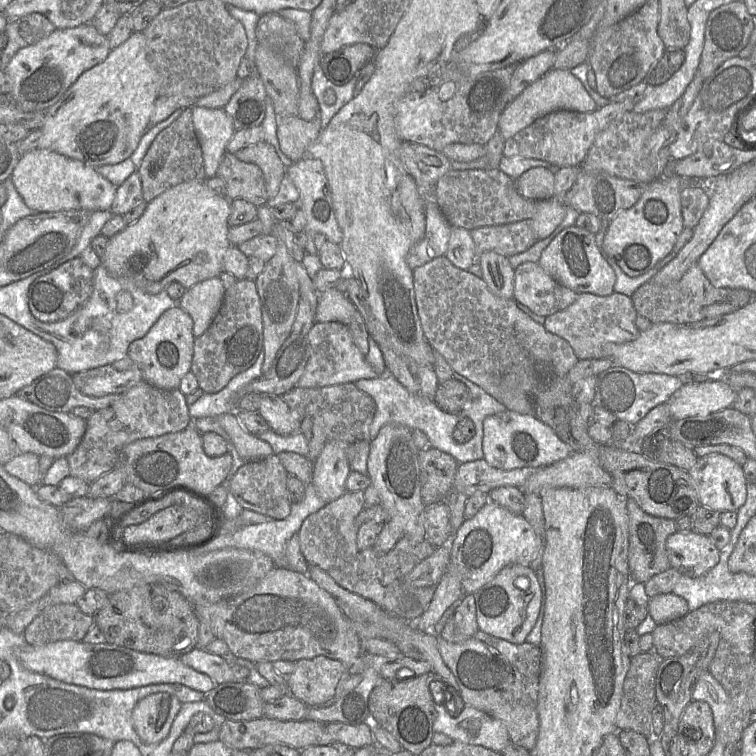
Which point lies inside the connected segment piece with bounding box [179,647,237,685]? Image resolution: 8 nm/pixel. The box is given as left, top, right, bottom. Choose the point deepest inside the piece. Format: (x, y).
(216, 667)

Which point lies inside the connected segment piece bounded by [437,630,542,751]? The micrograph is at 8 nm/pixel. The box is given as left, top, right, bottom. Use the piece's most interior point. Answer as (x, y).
(497, 677)

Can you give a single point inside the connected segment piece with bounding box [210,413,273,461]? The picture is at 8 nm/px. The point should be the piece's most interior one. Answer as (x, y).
(249, 447)

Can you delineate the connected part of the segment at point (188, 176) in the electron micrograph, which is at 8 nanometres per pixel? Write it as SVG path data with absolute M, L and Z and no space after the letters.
M192 107L184 108L181 115L155 137L136 171L141 178L143 199L147 203L177 184L207 179Z

